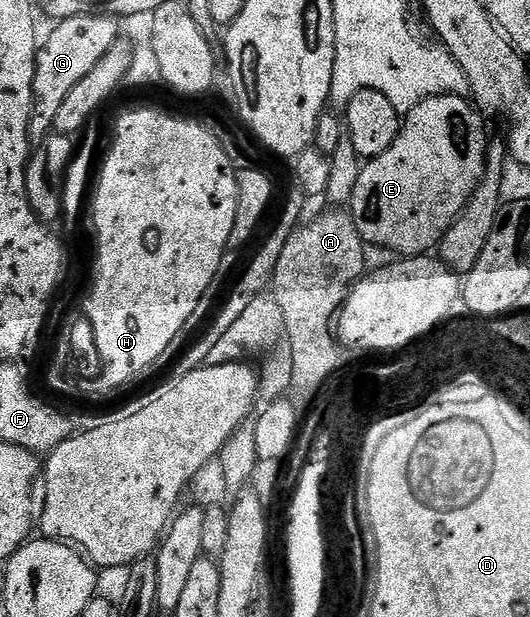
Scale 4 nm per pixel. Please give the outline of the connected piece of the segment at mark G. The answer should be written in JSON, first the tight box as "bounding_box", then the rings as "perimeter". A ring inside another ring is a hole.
{"bounding_box":[29,16,119,147],"perimeter":[[[77,16],[59,21],[39,47],[33,70],[33,108],[29,120],[31,147],[38,147],[53,129],[56,113],[68,93],[86,77],[100,60],[118,42],[119,21],[111,16]]]}

